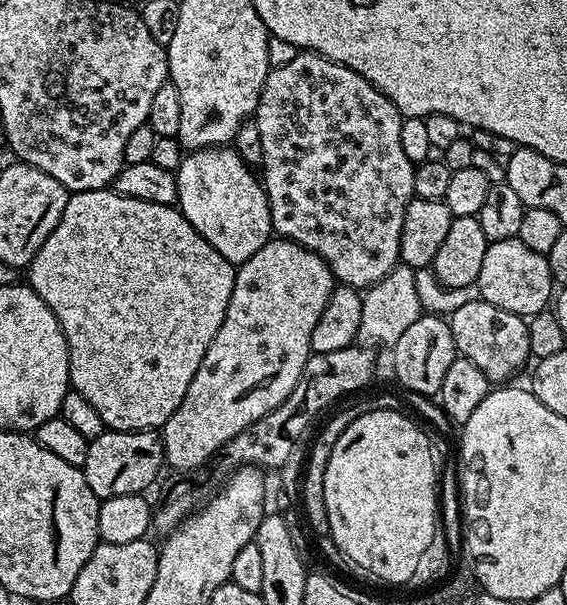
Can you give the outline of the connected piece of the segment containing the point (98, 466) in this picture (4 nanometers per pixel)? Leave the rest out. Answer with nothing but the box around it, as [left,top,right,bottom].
[80,431,164,499]

